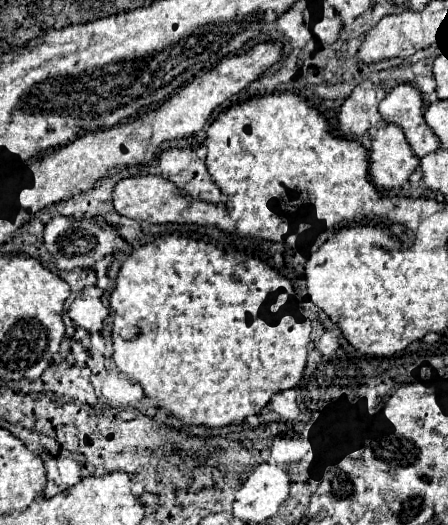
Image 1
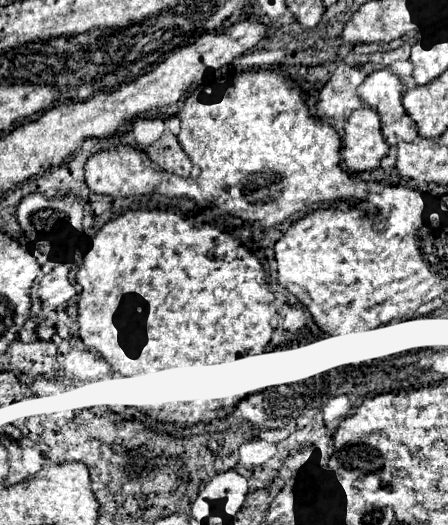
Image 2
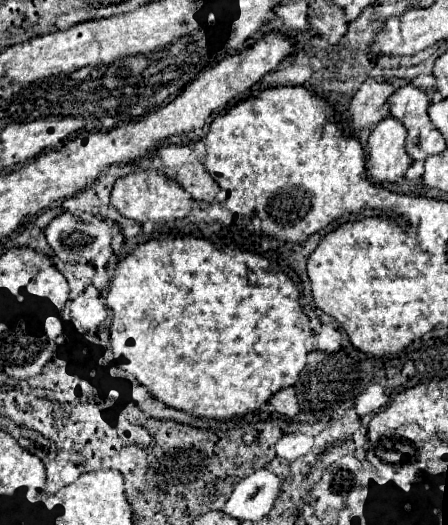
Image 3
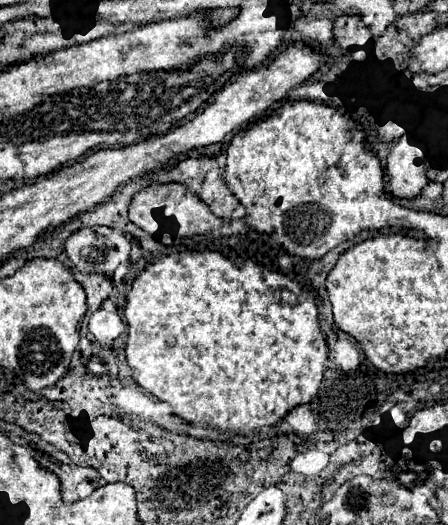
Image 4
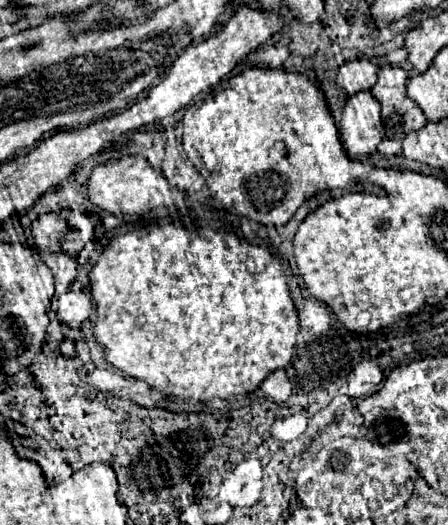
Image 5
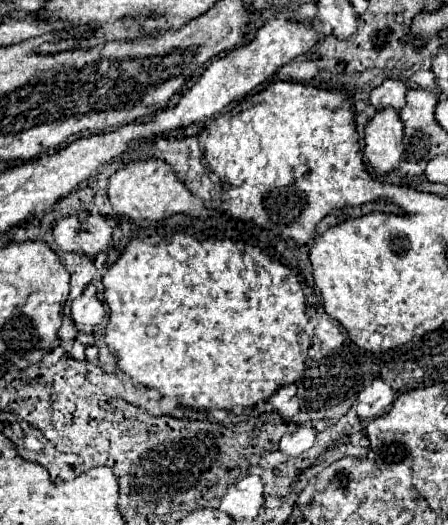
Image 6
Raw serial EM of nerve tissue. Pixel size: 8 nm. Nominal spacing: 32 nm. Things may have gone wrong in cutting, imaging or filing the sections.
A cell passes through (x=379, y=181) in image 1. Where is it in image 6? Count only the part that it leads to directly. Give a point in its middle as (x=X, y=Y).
(x=384, y=136)

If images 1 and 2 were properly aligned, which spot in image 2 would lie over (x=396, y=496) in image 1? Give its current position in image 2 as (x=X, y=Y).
(x=358, y=504)

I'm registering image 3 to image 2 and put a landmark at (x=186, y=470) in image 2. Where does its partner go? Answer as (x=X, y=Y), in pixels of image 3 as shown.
(x=222, y=467)

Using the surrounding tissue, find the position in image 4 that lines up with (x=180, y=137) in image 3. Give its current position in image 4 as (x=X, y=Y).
(x=200, y=153)

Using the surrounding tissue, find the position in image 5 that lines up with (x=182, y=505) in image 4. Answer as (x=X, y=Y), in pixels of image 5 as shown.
(x=165, y=480)

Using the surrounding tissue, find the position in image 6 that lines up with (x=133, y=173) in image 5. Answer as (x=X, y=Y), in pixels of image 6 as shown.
(x=154, y=180)

